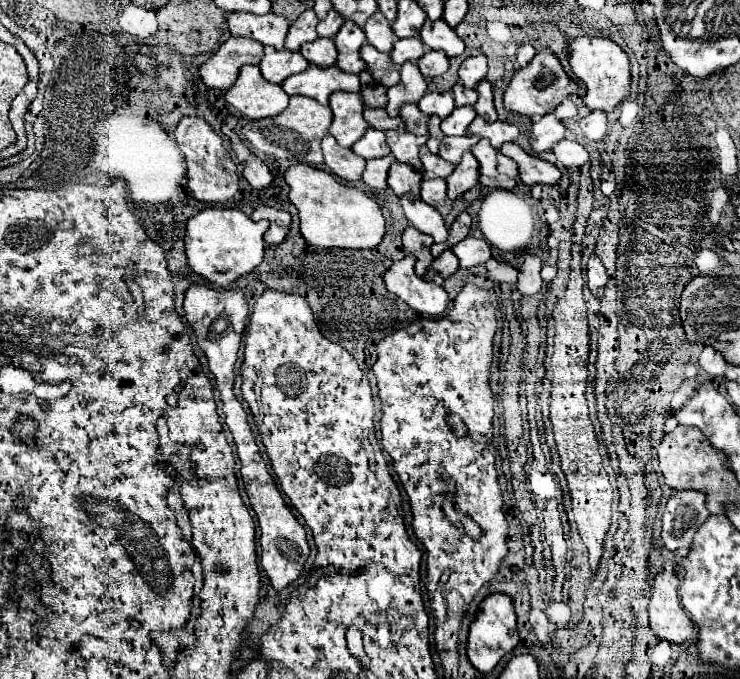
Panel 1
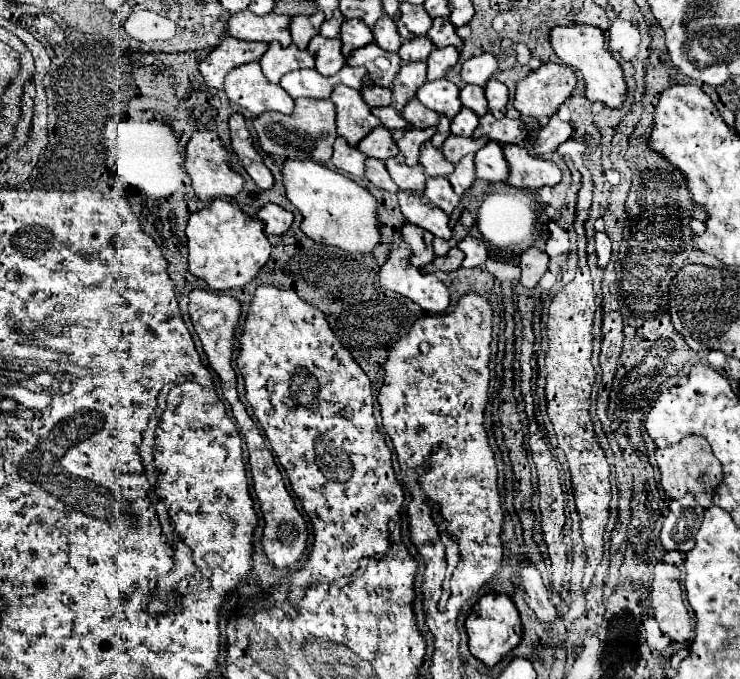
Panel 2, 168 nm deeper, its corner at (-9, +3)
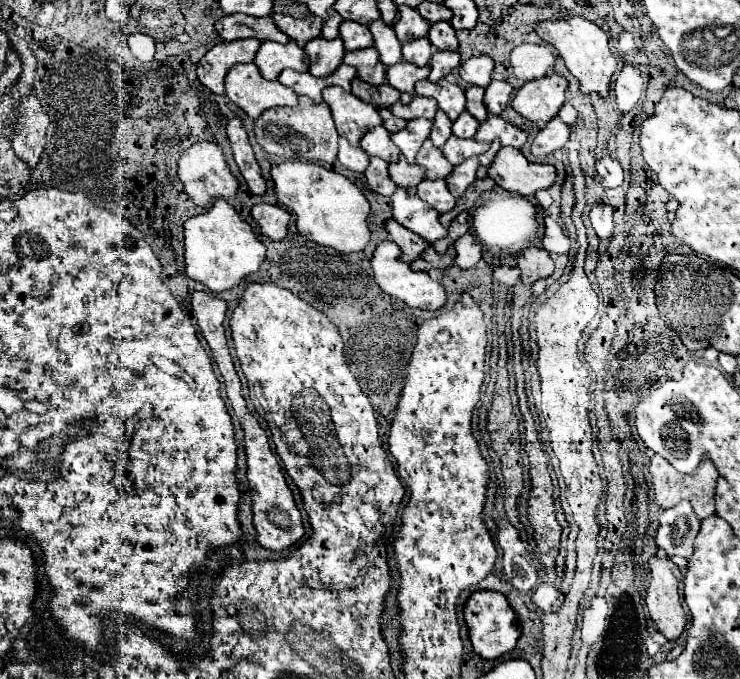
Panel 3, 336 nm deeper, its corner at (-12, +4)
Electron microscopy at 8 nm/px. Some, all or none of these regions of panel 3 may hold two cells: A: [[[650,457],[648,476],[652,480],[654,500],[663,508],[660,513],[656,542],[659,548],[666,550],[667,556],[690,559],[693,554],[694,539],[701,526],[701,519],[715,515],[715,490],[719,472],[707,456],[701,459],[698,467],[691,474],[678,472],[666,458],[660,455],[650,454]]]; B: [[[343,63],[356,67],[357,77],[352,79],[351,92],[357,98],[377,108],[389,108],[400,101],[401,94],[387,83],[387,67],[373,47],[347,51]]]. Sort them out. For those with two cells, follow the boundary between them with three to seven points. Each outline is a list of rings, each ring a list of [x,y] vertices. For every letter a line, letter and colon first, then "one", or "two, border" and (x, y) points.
A: two, border (663, 509), (671, 507), (681, 499), (686, 499), (700, 519)
B: two, border (357, 77), (362, 77), (372, 84), (386, 83)

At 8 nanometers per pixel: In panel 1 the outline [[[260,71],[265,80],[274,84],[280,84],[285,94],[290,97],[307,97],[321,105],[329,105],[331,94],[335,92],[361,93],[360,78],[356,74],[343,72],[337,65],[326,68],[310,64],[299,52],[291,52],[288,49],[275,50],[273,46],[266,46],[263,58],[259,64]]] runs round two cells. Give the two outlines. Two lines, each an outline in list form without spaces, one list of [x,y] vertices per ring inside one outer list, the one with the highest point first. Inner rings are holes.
[[[268,45],[264,48],[259,64],[264,79],[280,85],[293,74],[307,70],[308,66],[310,62],[299,52],[291,52],[288,49],[275,50],[273,46]]]
[[[310,64],[307,70],[299,74],[293,74],[293,76],[284,80],[281,86],[284,88],[285,94],[288,94],[290,97],[312,98],[313,101],[320,102],[321,105],[329,105],[331,94],[335,92],[361,93],[361,83],[358,75],[343,72],[337,65],[323,68]]]

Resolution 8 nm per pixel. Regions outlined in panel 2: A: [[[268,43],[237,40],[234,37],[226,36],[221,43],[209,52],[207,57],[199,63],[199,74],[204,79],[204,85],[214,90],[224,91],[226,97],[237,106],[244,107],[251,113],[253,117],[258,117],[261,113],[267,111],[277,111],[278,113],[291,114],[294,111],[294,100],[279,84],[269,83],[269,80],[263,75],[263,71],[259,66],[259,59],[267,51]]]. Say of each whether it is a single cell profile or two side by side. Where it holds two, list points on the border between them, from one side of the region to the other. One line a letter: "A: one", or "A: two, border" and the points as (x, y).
A: two, border (258, 62), (252, 60), (230, 69), (224, 75), (223, 90)

